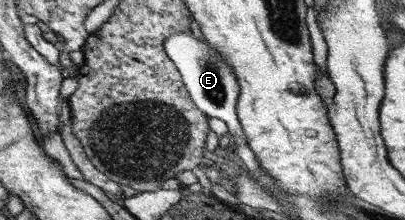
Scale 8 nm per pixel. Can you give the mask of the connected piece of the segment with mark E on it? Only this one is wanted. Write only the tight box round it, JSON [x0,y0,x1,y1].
[162,32,276,190]

